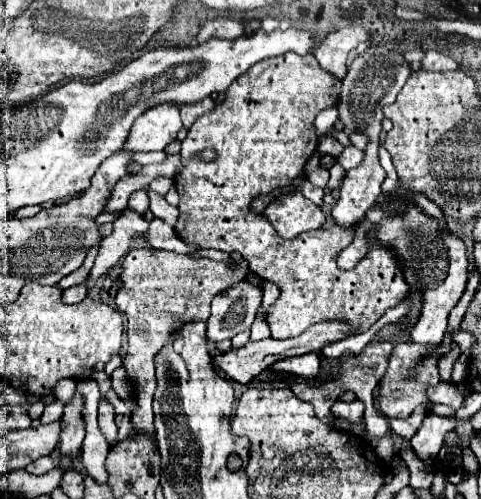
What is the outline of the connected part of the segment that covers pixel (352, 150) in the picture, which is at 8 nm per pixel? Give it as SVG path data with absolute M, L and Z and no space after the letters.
M349 145L349 147L345 147L343 149L343 153L341 153L341 167L345 169L345 171L349 171L349 169L353 169L353 167L357 167L359 163L361 163L361 159L363 159L363 151L359 151L357 147L353 147L353 145Z

